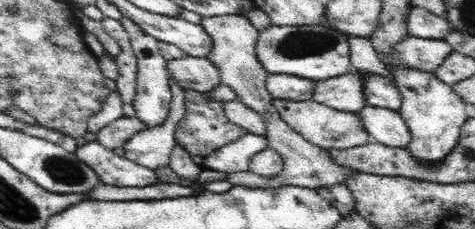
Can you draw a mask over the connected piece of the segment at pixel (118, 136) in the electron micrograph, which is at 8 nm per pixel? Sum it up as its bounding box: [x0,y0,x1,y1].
[96,116,146,151]

